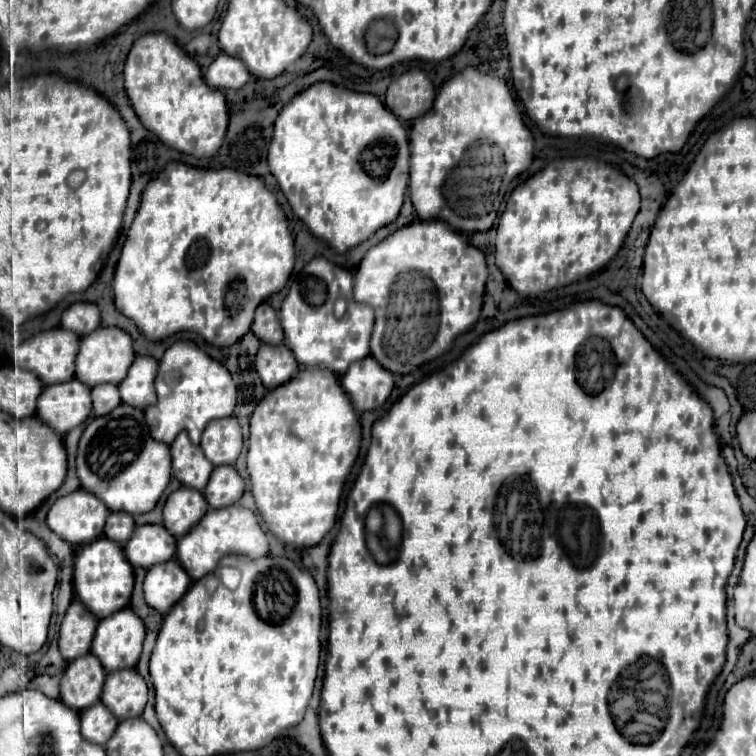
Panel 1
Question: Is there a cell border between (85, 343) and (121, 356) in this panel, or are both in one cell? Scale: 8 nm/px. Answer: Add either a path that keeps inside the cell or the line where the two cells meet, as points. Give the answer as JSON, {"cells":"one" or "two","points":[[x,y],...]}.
{"cells":"one","points":[[112,361]]}

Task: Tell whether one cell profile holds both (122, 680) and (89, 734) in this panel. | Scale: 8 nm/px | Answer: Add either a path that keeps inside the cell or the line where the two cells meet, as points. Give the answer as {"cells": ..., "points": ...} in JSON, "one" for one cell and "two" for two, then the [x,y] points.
{"cells":"two","points":[[100,701],[102,702],[102,704],[104,704],[105,709],[108,709],[109,713],[112,713],[113,717],[116,717],[117,721],[119,721]]}

